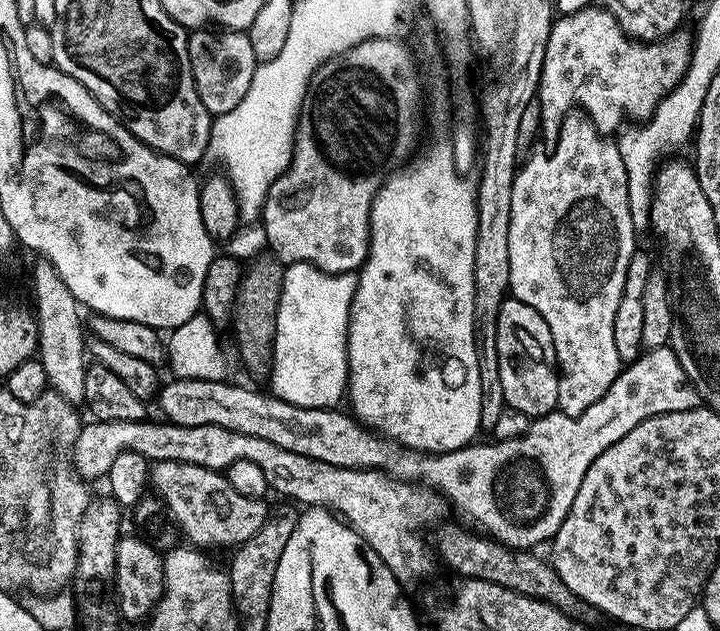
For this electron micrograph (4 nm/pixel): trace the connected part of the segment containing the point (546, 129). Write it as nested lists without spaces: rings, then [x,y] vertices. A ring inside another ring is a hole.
[[[589,6],[578,10],[569,16],[560,16],[559,19],[553,23],[550,30],[550,38],[546,42],[546,54],[542,62],[542,74],[540,75],[540,91],[538,93],[538,107],[540,109],[540,132],[542,136],[548,139],[548,142],[555,141],[556,137],[560,134],[560,124],[564,121],[564,117],[569,112],[579,109],[583,112],[589,120],[592,121],[593,126],[605,134],[612,134],[612,131],[619,126],[624,120],[624,115],[633,116],[634,119],[640,120],[639,122],[647,121],[652,112],[664,101],[664,97],[674,90],[674,86],[678,86],[678,82],[686,74],[688,63],[692,57],[692,41],[693,37],[684,33],[684,30],[677,30],[671,36],[665,36],[663,40],[633,40],[623,30],[622,26],[613,18],[605,8],[599,6]]]

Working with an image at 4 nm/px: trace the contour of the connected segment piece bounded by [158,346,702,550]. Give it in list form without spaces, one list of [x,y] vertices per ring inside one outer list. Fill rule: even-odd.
[[[670,346],[664,348],[652,348],[641,351],[637,360],[631,361],[627,366],[621,367],[618,378],[594,402],[594,406],[589,406],[587,410],[582,410],[582,414],[577,416],[567,416],[565,412],[553,410],[547,412],[544,416],[537,416],[529,423],[528,429],[538,438],[538,446],[532,446],[538,450],[538,466],[542,466],[542,476],[536,480],[534,472],[526,472],[526,486],[522,486],[522,528],[514,528],[508,524],[498,510],[494,510],[494,500],[492,500],[492,478],[496,474],[498,464],[502,462],[500,458],[500,448],[495,442],[489,444],[480,444],[473,442],[467,444],[465,448],[459,448],[453,452],[443,454],[425,454],[423,452],[414,452],[411,448],[403,448],[395,440],[389,440],[373,432],[371,428],[365,428],[355,416],[347,411],[340,412],[336,408],[303,408],[294,406],[290,402],[280,400],[278,397],[269,394],[267,391],[255,392],[252,388],[243,388],[240,384],[228,384],[224,380],[182,380],[172,378],[159,389],[158,401],[160,408],[164,411],[163,419],[170,424],[178,426],[222,426],[226,430],[234,430],[238,434],[250,434],[254,438],[266,438],[266,442],[274,442],[274,446],[282,446],[282,450],[290,450],[294,454],[306,454],[310,458],[318,458],[318,462],[330,462],[339,468],[374,468],[382,472],[387,472],[394,480],[407,480],[409,482],[419,482],[433,490],[439,490],[450,501],[451,507],[457,508],[457,513],[463,517],[470,512],[470,522],[472,514],[476,510],[478,523],[477,529],[483,530],[491,539],[500,541],[501,544],[507,544],[510,548],[522,548],[525,550],[535,549],[535,544],[551,541],[557,530],[562,526],[570,506],[574,506],[574,498],[578,494],[578,486],[582,486],[582,478],[586,478],[586,470],[618,438],[626,438],[634,426],[638,426],[646,418],[654,418],[658,414],[667,412],[677,412],[678,410],[690,410],[691,408],[701,407],[702,401],[698,390],[693,384],[688,382],[688,375],[682,370],[682,362],[674,354]],[[546,480],[546,502],[542,500],[540,506],[540,482]],[[474,490],[474,504],[470,500],[470,492]]]

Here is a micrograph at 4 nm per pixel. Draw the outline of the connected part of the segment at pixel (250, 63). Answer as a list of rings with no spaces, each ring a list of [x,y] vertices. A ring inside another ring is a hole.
[[[212,30],[193,31],[188,37],[188,53],[198,98],[212,117],[234,110],[234,106],[246,98],[246,90],[250,90],[250,82],[254,82],[254,70],[258,63],[247,31],[224,30],[219,34]]]

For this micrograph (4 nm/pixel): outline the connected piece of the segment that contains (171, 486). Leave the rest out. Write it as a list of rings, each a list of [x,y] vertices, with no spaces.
[[[173,460],[155,461],[149,469],[149,483],[155,489],[161,503],[165,504],[169,516],[189,539],[199,548],[244,544],[262,528],[270,515],[270,504],[265,497],[258,499],[238,494],[227,475],[217,469],[180,463]]]

